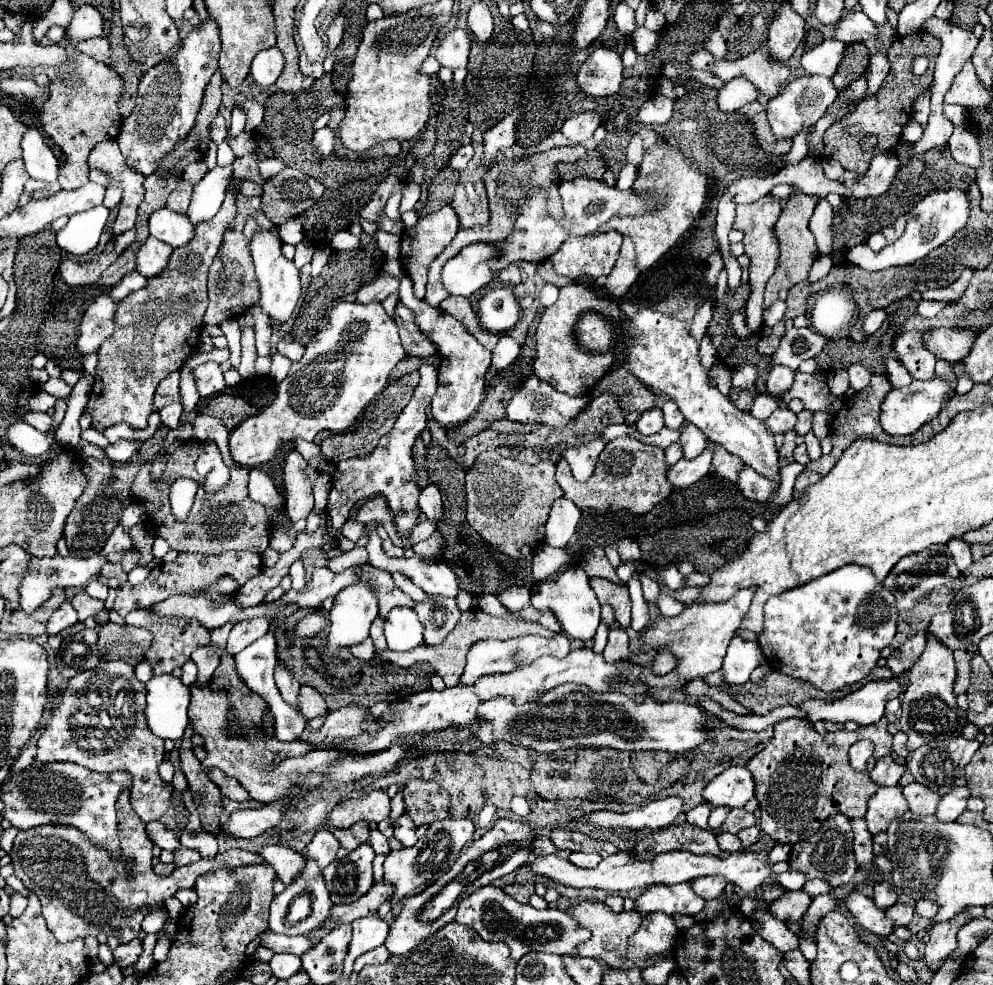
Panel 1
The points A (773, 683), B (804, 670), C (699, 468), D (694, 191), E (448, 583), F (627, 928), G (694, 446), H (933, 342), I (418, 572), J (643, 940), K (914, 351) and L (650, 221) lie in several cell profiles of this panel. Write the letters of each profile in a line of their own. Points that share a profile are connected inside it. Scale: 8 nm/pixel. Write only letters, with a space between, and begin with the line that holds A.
A
B
C
D L
E I
F
G
H
J
K

